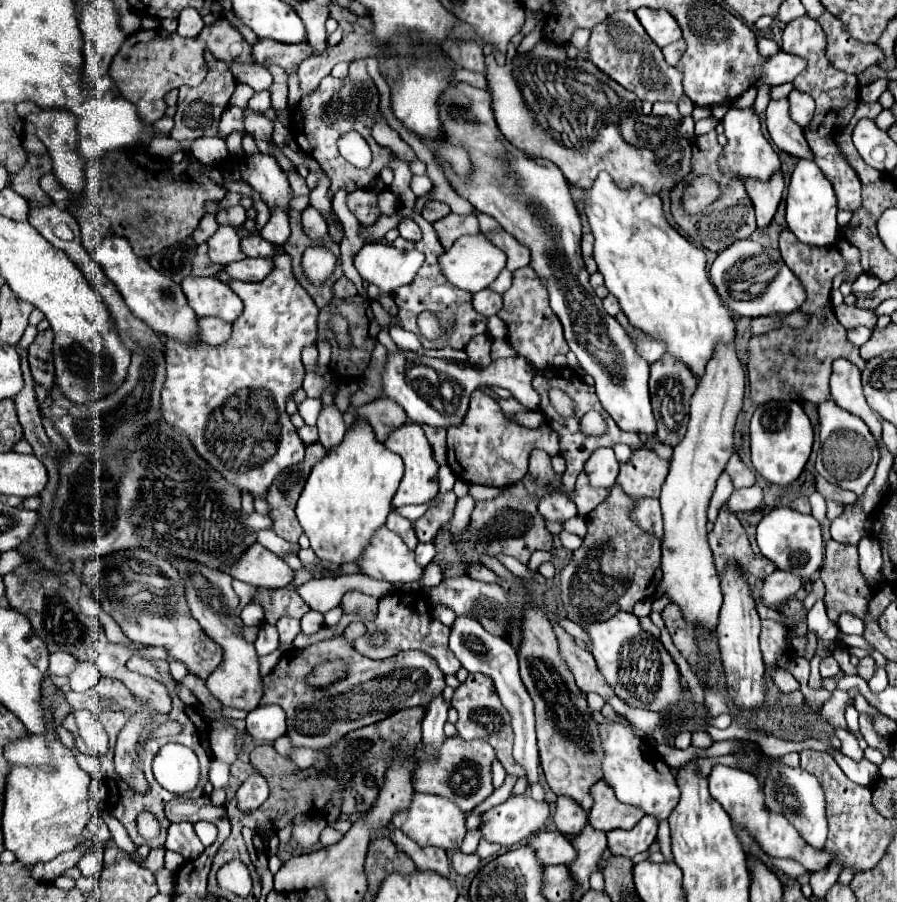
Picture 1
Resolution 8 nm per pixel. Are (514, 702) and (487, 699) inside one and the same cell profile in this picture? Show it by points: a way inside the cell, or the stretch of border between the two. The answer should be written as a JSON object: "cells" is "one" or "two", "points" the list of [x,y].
{"cells":"two","points":[[479,673],[486,674],[486,677],[491,677],[491,680],[493,680],[495,690],[505,710],[511,717],[513,730]]}

